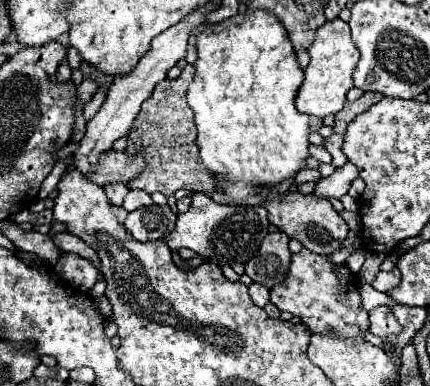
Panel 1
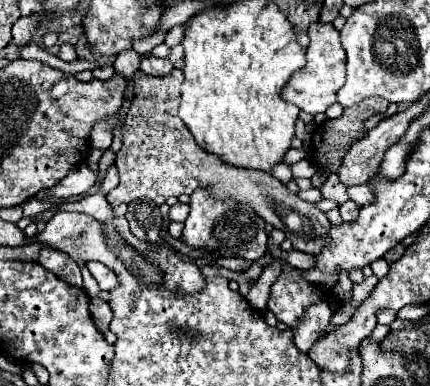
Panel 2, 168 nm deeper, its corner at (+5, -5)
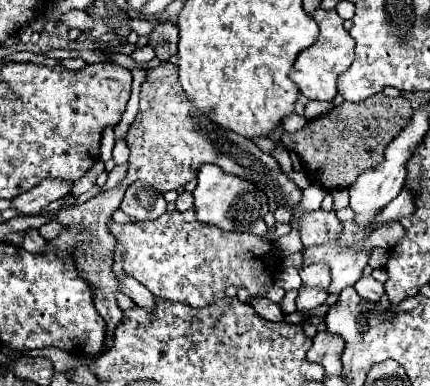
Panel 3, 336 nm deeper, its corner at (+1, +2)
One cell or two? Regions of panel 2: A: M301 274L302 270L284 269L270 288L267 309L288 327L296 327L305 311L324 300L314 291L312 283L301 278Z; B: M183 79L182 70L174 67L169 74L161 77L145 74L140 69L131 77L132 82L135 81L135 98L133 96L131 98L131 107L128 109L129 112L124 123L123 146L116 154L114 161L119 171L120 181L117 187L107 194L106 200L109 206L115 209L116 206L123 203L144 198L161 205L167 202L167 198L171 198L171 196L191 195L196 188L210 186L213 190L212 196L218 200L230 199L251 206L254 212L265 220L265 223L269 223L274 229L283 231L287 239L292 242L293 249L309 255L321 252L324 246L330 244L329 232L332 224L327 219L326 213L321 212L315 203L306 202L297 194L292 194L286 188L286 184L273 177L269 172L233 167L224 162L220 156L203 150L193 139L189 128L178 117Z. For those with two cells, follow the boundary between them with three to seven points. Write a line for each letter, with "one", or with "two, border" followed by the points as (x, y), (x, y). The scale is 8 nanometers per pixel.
A: one
B: one

